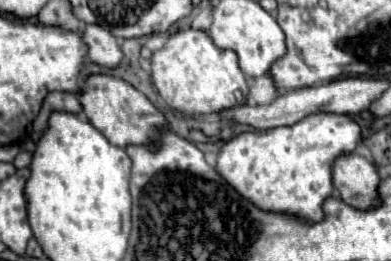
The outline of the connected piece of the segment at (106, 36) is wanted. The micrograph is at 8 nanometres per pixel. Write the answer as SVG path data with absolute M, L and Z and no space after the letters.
M87 24L85 30L81 32L81 38L83 38L83 44L87 46L87 58L91 62L107 68L115 68L121 62L123 54L119 50L115 36L109 30Z

